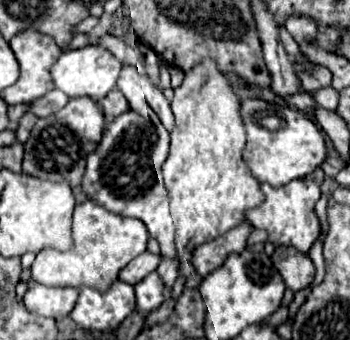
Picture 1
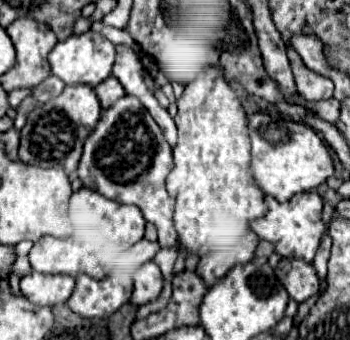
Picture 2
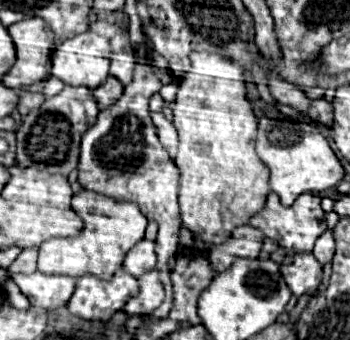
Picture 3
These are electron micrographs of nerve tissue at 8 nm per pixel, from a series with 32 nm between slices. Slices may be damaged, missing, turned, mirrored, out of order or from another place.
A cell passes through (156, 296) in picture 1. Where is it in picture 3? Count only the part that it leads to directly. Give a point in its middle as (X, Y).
(151, 296)

